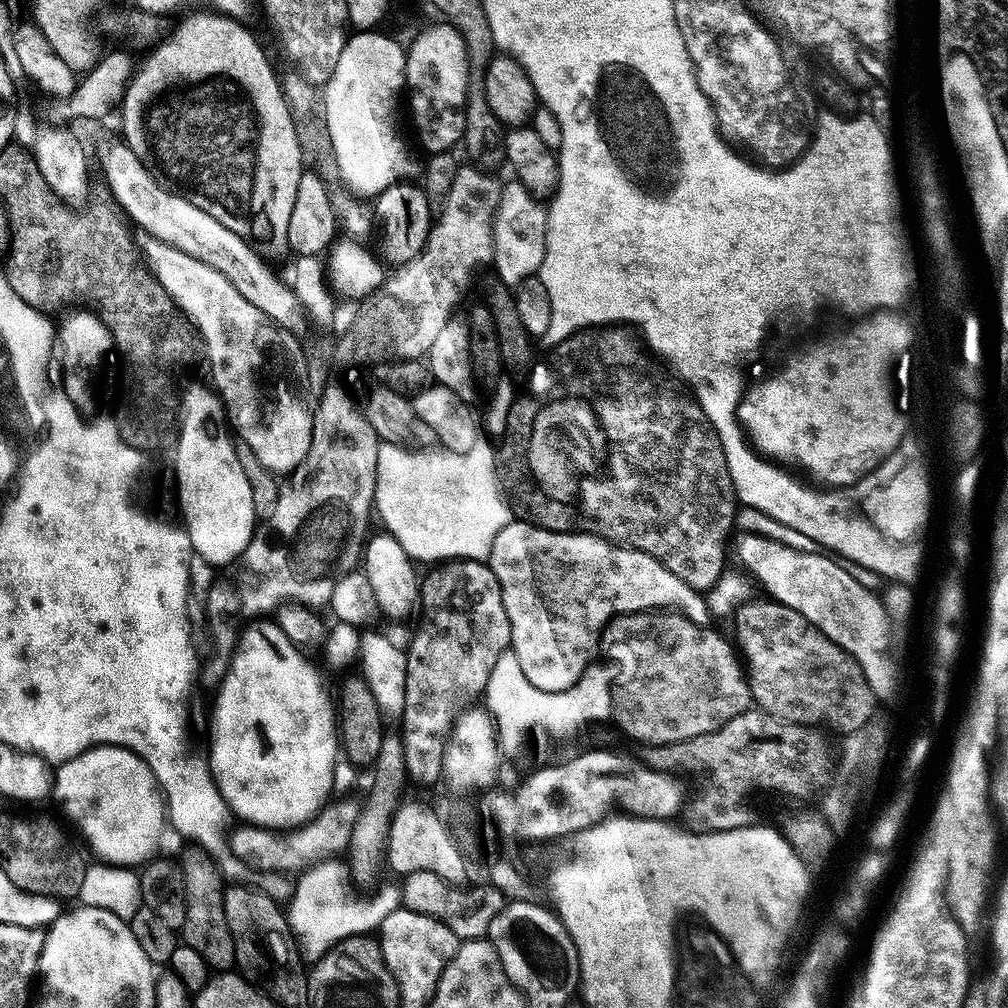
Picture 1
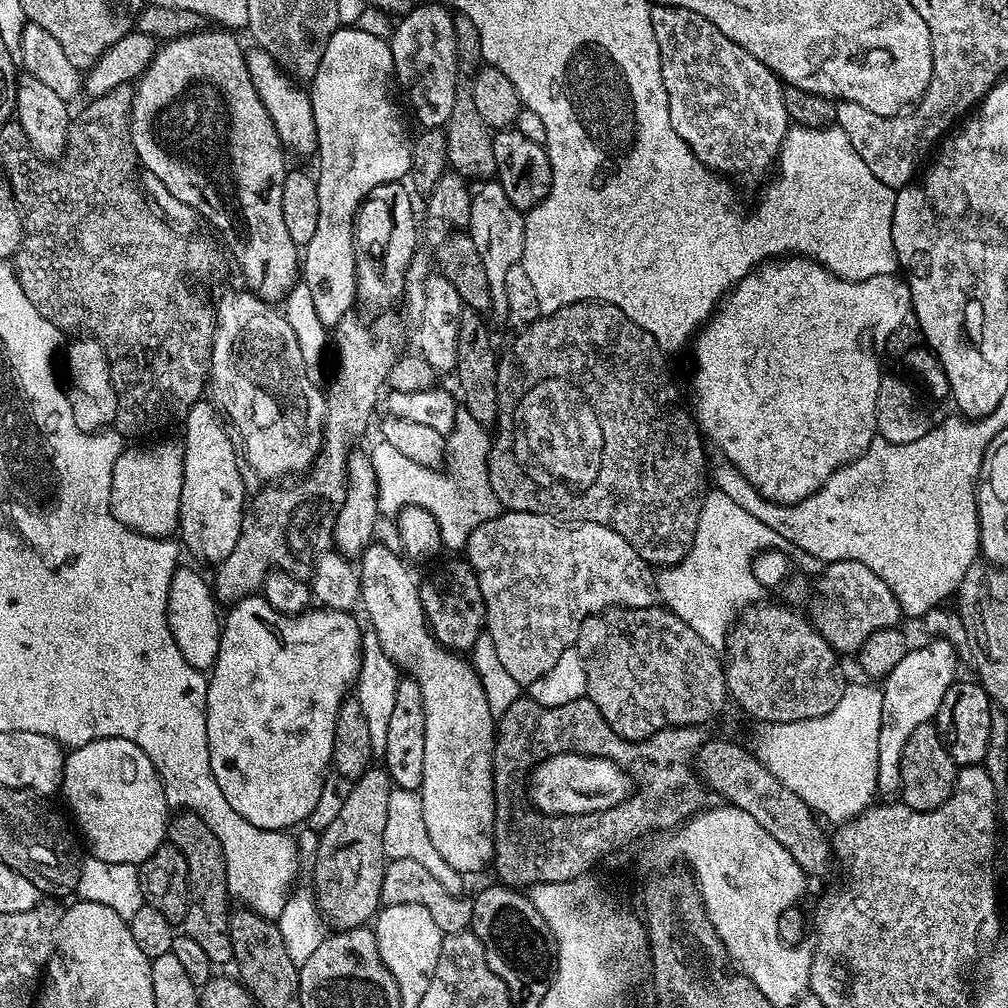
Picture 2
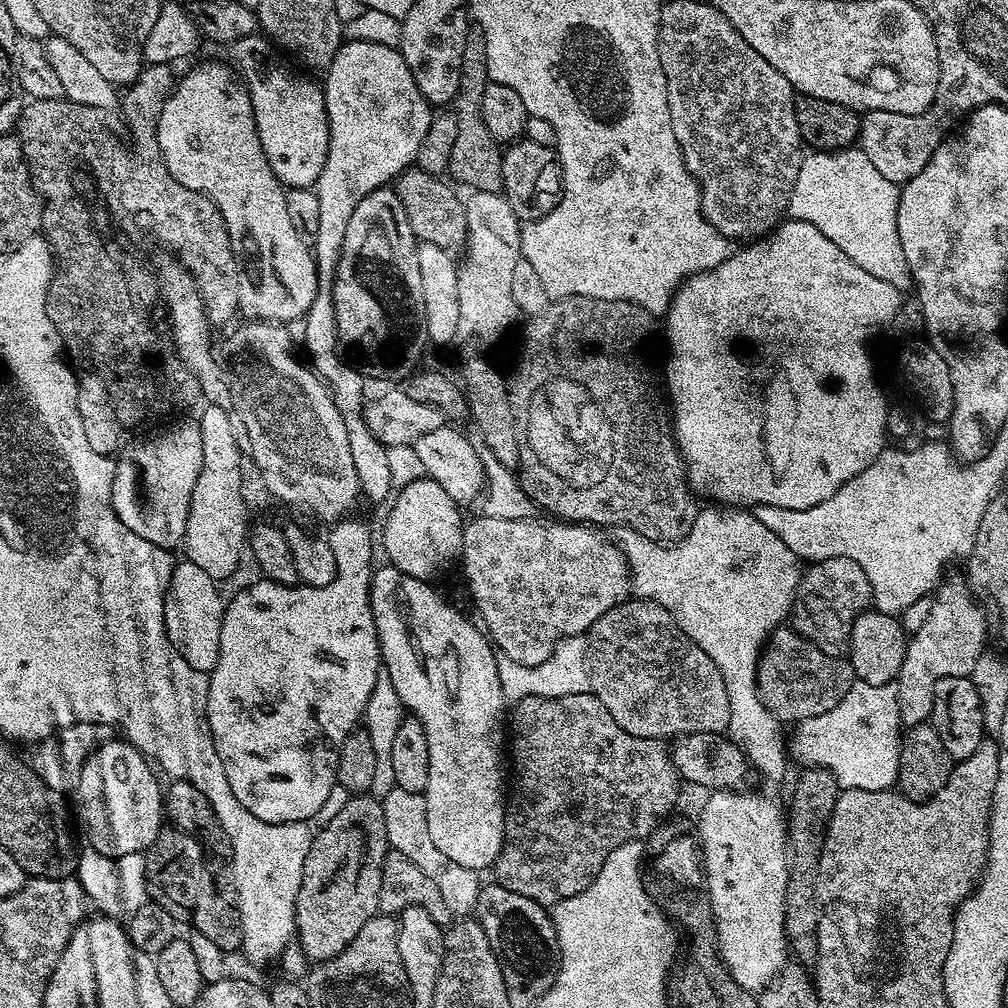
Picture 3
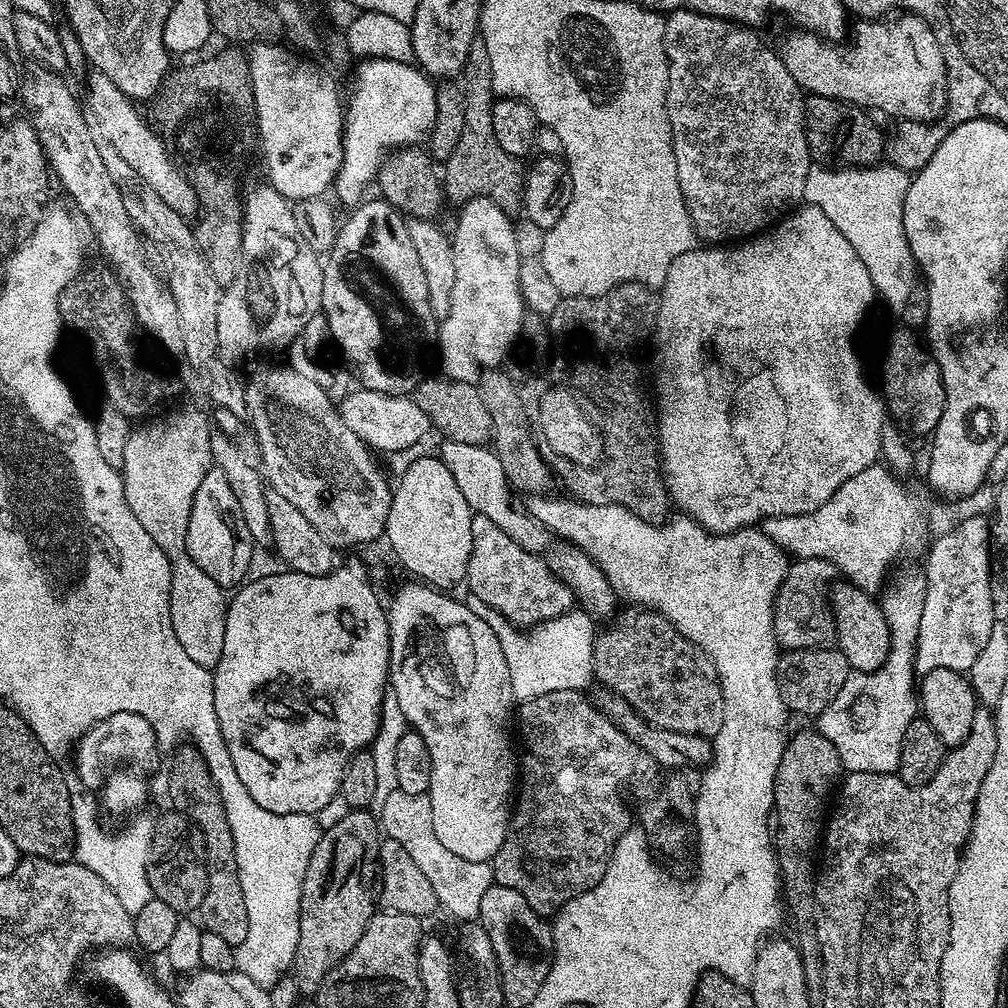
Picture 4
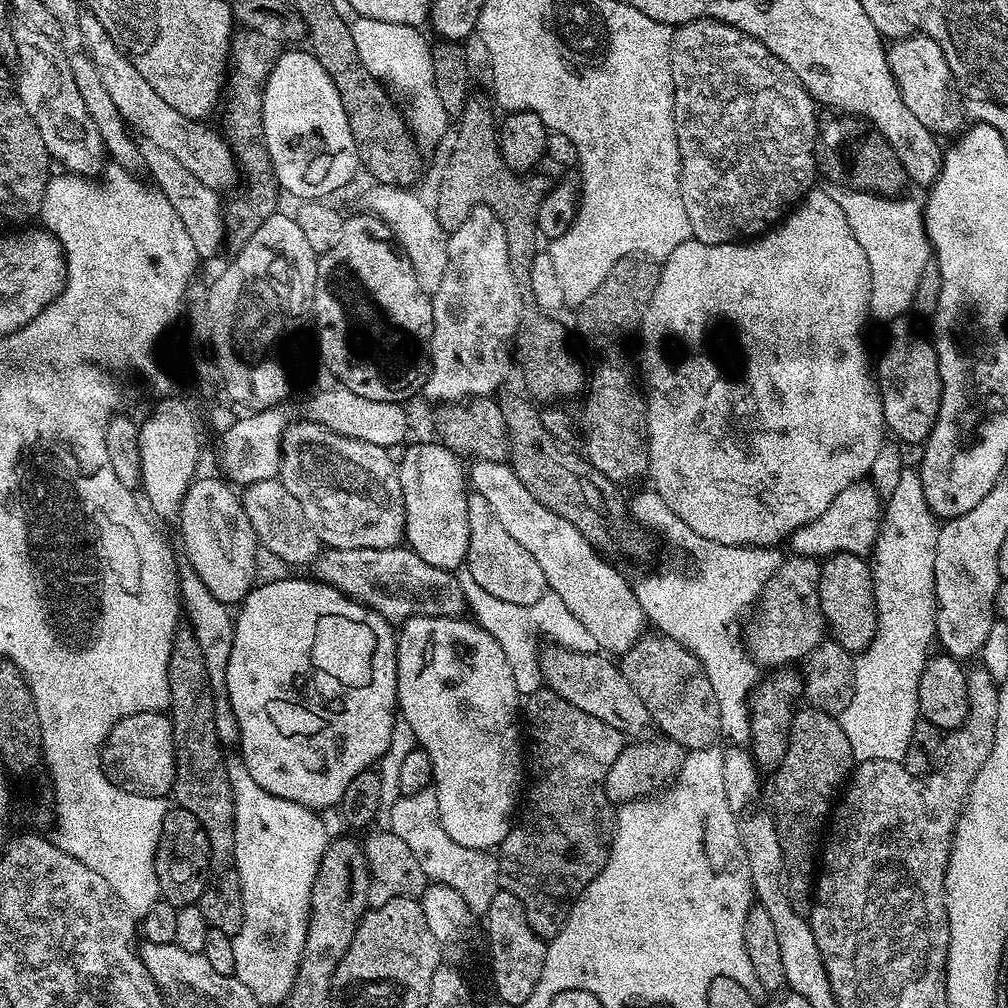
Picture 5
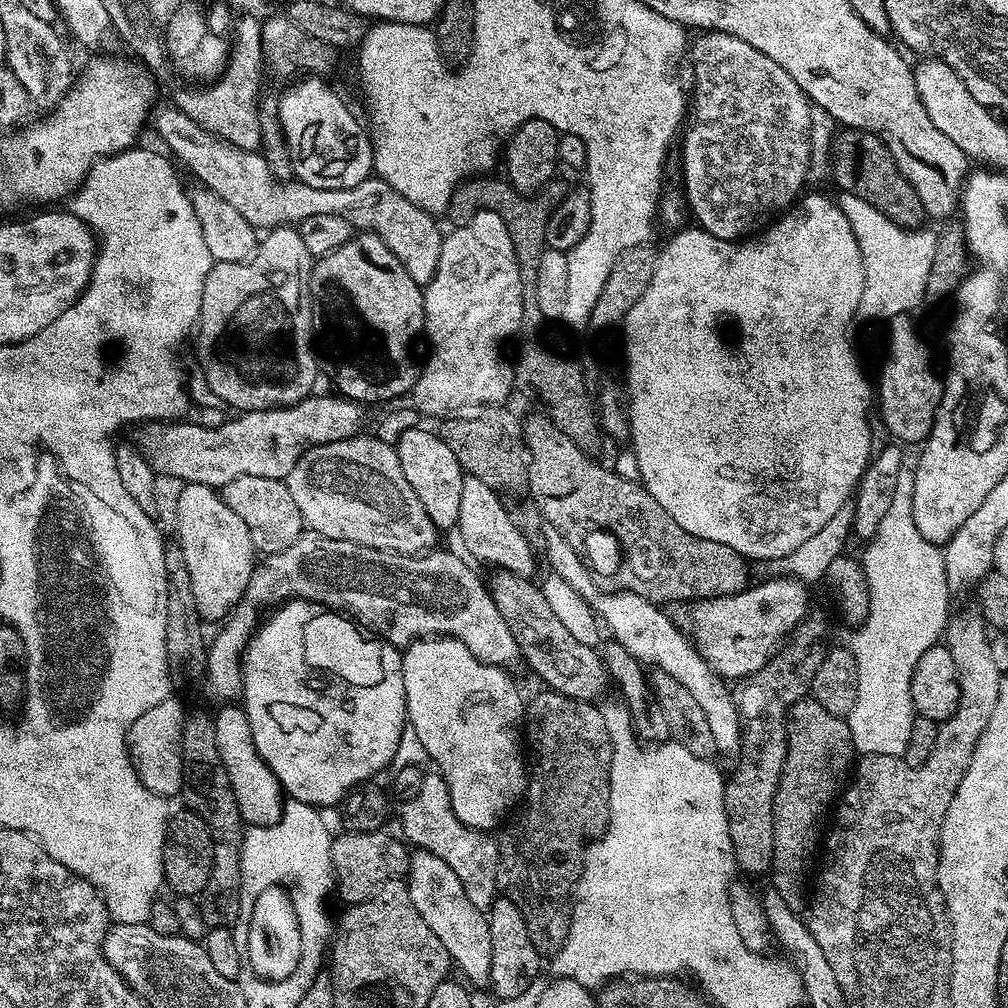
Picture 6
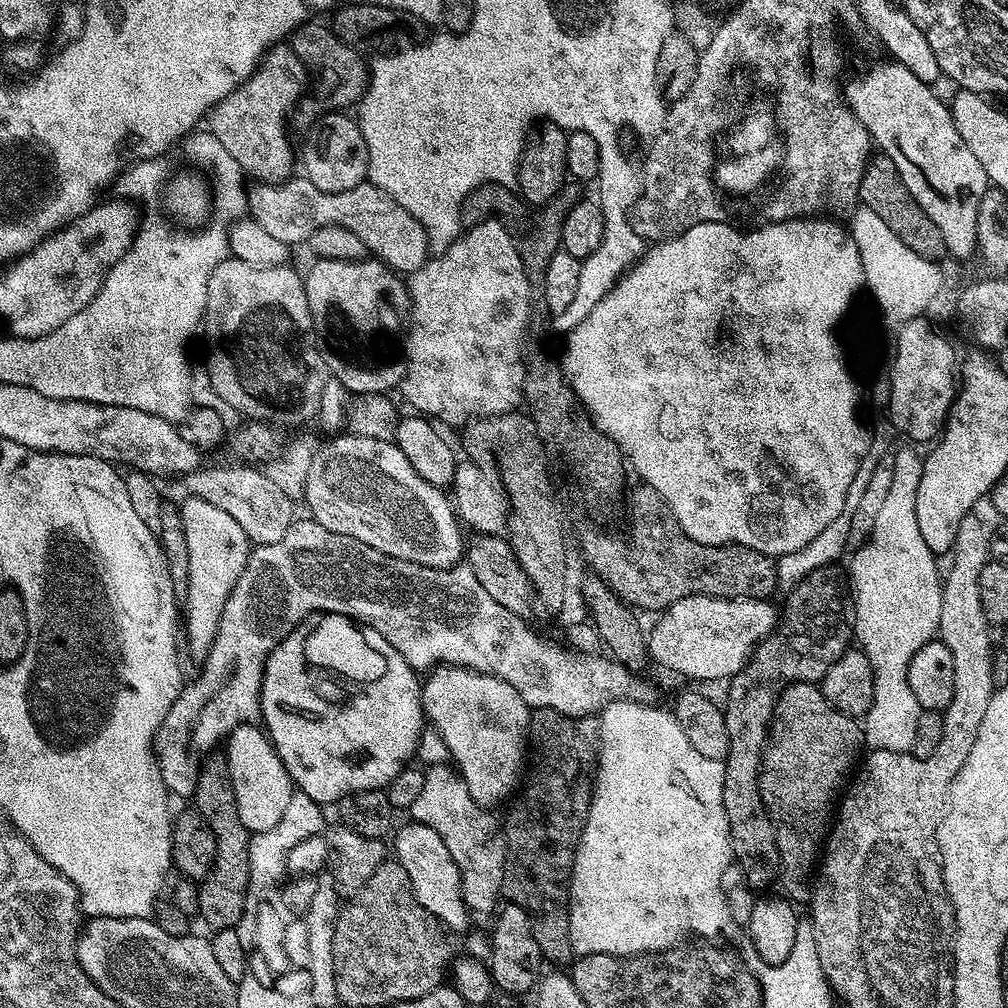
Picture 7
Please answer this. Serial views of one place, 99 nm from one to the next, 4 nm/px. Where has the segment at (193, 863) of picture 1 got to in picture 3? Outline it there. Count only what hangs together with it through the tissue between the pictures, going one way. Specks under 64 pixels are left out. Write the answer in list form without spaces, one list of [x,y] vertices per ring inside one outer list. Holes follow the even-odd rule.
[[[172,780],[166,788],[166,816],[175,827],[189,832],[200,841],[207,863],[216,867],[216,888],[220,892],[201,891],[196,908],[190,917],[195,931],[206,934],[225,954],[239,949],[244,943],[244,931],[240,925],[240,912],[236,908],[236,889],[233,887],[230,868],[232,862],[232,839],[222,830],[206,794],[198,790],[189,780]]]

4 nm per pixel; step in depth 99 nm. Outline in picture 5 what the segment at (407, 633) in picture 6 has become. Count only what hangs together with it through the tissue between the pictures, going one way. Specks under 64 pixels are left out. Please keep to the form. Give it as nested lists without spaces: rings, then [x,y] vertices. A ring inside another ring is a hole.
[[[408,546],[358,550],[325,547],[310,571],[315,579],[334,586],[343,596],[366,605],[389,622],[403,622],[411,616],[460,616],[466,608],[461,577],[424,562]]]

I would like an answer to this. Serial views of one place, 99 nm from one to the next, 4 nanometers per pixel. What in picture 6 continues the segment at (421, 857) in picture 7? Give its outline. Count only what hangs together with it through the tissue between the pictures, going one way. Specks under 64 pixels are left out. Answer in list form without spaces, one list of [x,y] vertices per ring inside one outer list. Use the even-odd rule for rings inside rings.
[[[423,850],[411,853],[406,883],[410,902],[414,902],[414,910],[422,914],[422,922],[434,934],[438,934],[442,946],[446,946],[448,957],[452,959],[455,971],[465,976],[473,989],[487,989],[490,985],[490,930],[487,915],[466,898],[466,890],[462,890],[462,882],[458,874],[438,858],[438,854],[430,854]]]

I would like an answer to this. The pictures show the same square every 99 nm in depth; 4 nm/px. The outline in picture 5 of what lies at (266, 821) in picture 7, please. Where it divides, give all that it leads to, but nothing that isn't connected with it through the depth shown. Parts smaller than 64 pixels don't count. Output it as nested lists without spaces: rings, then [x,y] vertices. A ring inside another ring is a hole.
[[[184,560],[179,563],[177,572],[179,574],[179,594],[181,607],[198,644],[202,648],[204,661],[206,662],[206,672],[209,684],[214,689],[214,699],[216,701],[216,713],[214,714],[214,730],[218,734],[221,745],[235,745],[240,738],[238,722],[232,713],[230,698],[226,690],[226,668],[230,662],[230,650],[233,649],[233,630],[235,621],[229,607],[224,605],[206,589],[206,584],[202,578],[193,570],[192,565]]]

